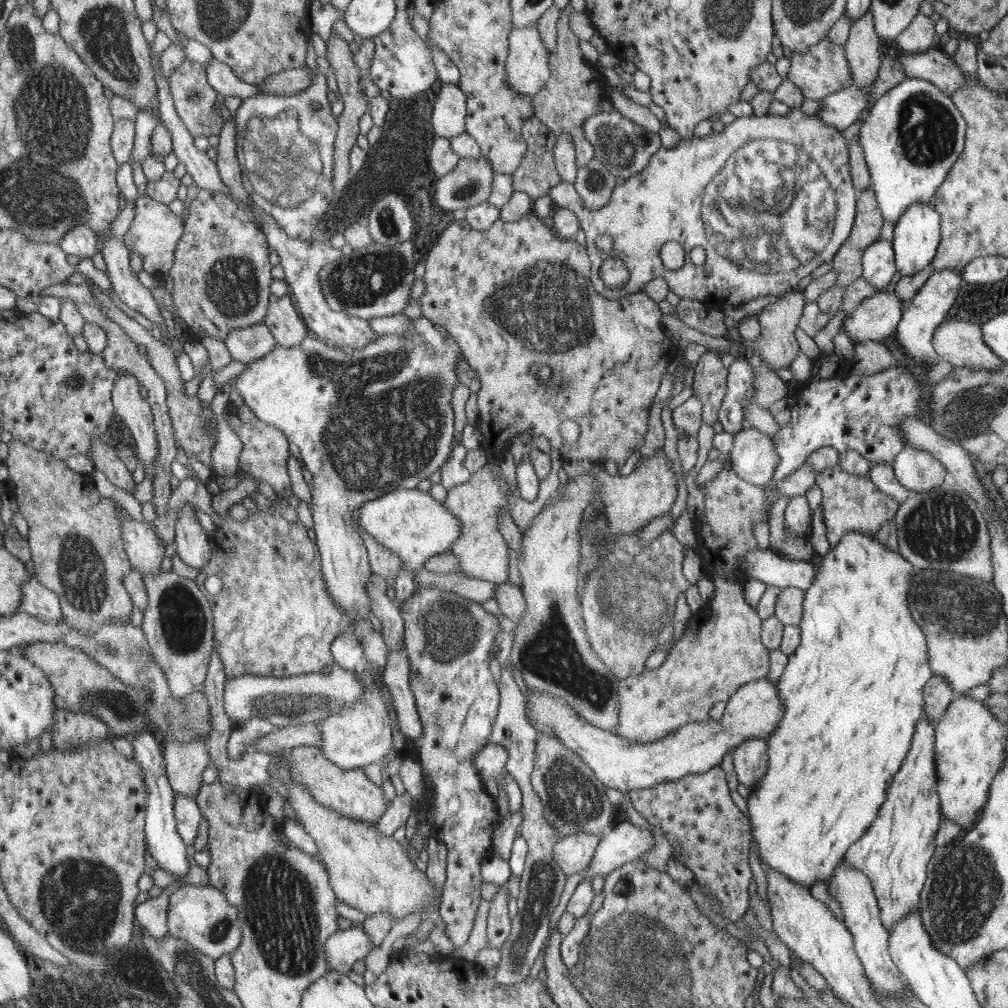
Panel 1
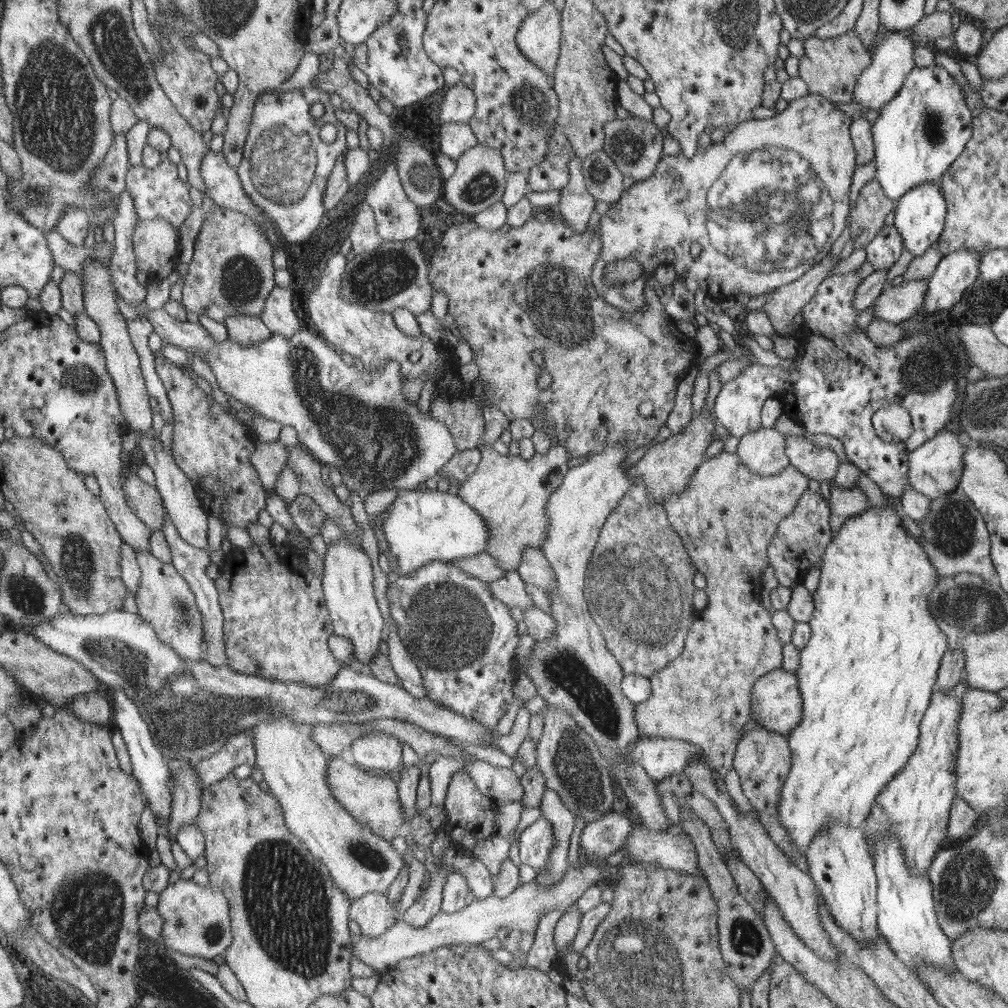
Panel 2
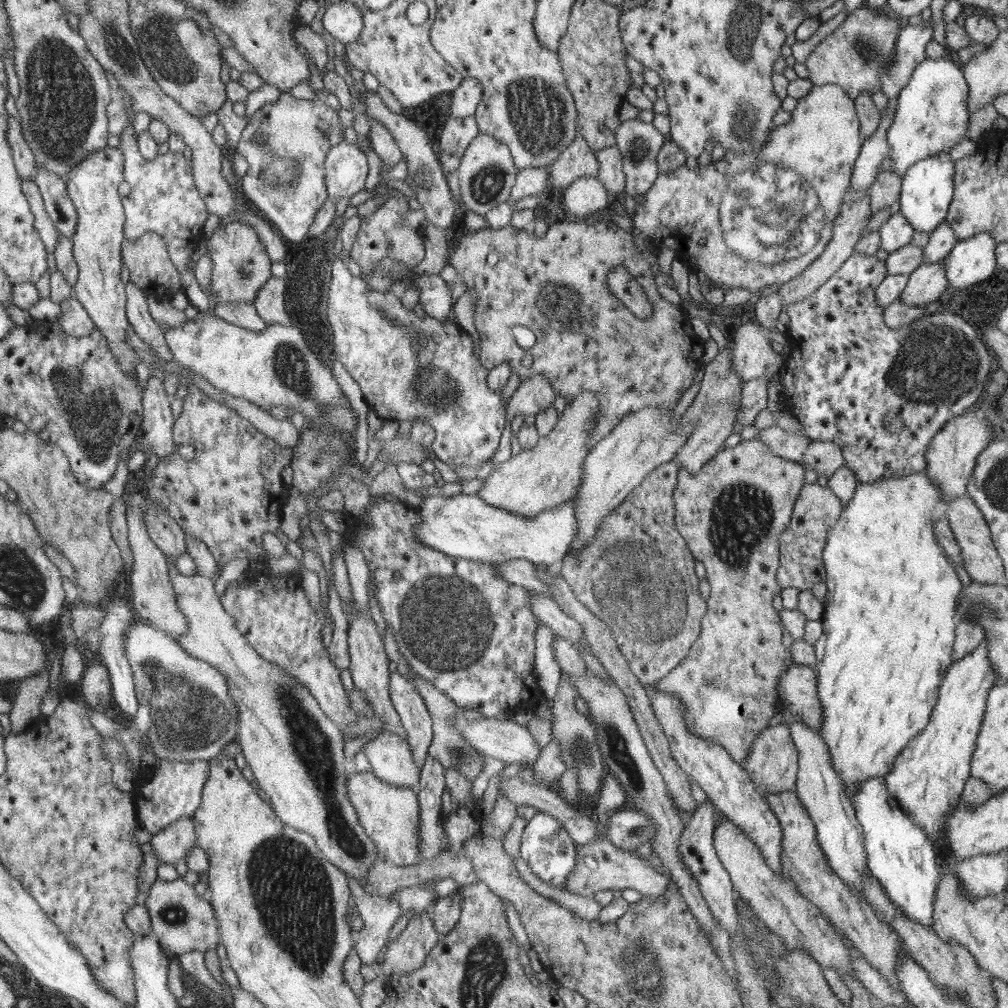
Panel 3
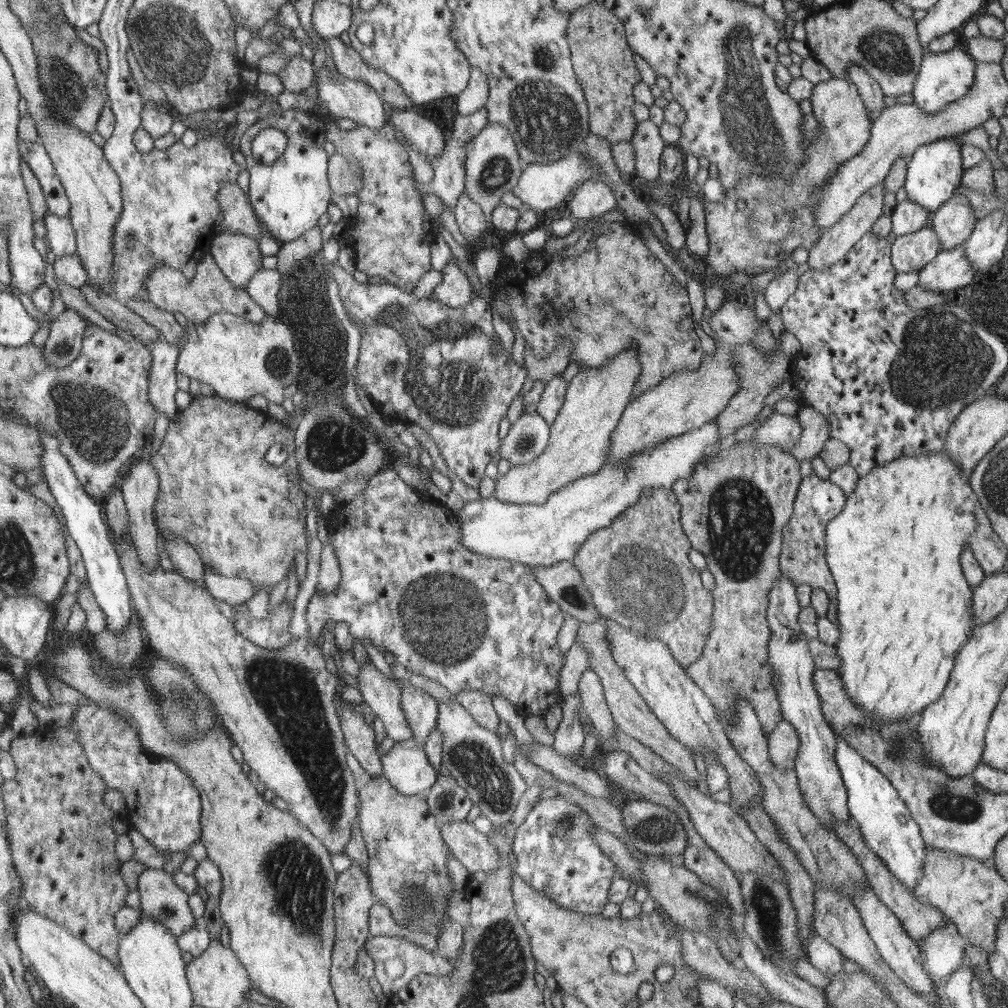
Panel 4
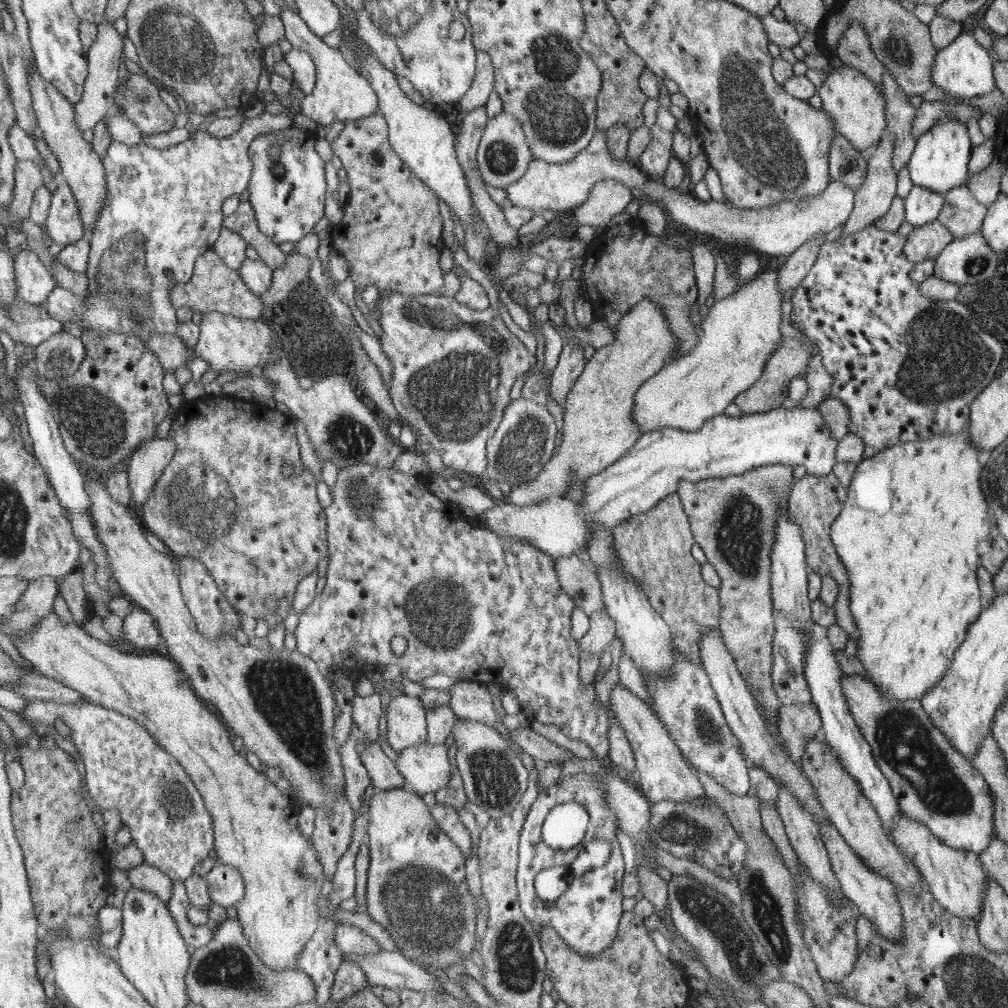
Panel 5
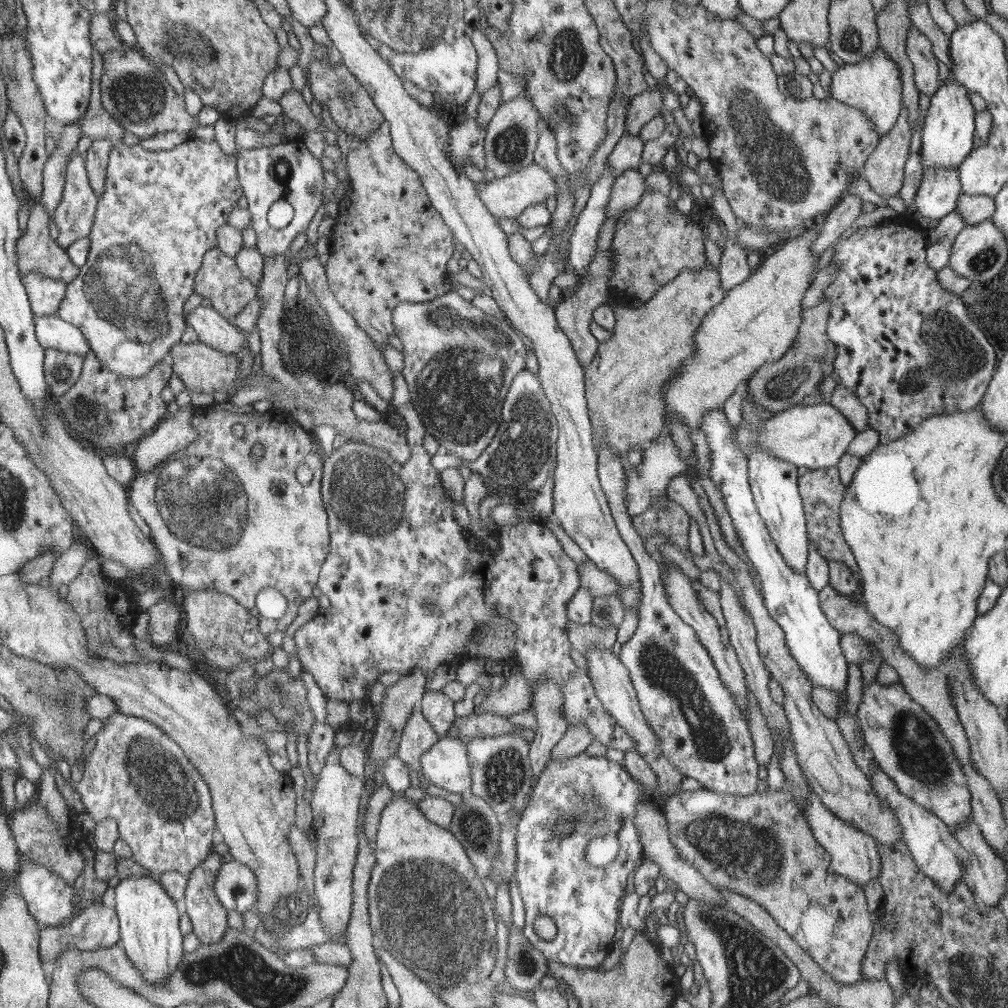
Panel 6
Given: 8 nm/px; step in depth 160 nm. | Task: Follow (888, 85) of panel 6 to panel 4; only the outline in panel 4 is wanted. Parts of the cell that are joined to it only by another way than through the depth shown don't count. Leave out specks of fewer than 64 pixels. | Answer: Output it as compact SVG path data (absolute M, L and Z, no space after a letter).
M833 78L820 82L812 90L810 100L812 112L819 122L819 136L815 140L807 138L807 158L799 164L799 170L789 177L790 182L782 180L781 187L770 190L764 177L758 185L753 185L753 177L745 173L741 174L736 186L725 191L722 201L708 201L699 192L710 244L708 263L711 275L731 276L733 270L743 275L764 274L782 264L776 259L780 251L788 252L789 256L796 248L809 251L820 240L822 230L815 224L812 194L833 177L843 162L865 147L871 135L873 117L864 106L858 88L849 79Z

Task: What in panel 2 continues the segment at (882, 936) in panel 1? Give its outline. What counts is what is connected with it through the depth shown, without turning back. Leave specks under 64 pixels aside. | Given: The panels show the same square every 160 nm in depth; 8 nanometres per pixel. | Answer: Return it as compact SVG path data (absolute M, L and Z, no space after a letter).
M832 824L807 848L806 860L810 876L824 898L826 906L837 920L861 945L869 947L875 943L875 938L880 935L877 928L877 876L873 867L873 858L869 855L869 848L862 836L862 827L852 828L844 824Z

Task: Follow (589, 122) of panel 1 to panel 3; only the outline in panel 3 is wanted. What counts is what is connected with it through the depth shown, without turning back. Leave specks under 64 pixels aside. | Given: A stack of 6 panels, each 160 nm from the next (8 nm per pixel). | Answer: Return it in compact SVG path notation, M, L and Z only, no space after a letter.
M629 119L621 122L621 125L615 130L617 144L620 149L623 160L623 171L626 175L624 192L635 197L643 195L650 190L659 176L659 151L667 138L652 123L644 122L640 119Z

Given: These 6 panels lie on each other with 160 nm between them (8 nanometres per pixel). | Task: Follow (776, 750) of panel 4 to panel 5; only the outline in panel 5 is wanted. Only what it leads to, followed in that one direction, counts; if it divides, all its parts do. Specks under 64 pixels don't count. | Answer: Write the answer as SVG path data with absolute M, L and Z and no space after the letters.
M814 703L781 706L780 734L787 744L787 755L795 763L801 762L809 738L821 734L822 719L820 718L817 704Z

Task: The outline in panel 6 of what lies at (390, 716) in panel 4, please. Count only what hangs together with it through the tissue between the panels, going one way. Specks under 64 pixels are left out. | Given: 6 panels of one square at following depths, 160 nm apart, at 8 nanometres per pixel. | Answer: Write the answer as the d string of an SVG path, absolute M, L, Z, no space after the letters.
M415 708L403 728L397 758L404 760L405 764L408 764L412 770L418 773L420 786L424 789L428 788L429 784L428 779L422 776L420 760L422 760L425 752L431 750L433 744L439 742L439 739L440 736L421 713L420 708Z

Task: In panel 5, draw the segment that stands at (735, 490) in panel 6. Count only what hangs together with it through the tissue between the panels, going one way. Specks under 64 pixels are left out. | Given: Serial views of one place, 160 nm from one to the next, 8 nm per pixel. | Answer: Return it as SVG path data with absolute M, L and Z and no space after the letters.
M812 620L812 623L807 626L807 630L811 632L811 637L805 650L807 653L804 659L804 676L811 692L811 700L814 704L817 704L820 719L822 719L821 735L832 745L844 772L856 779L858 786L860 786L860 792L870 800L870 804L874 806L874 810L879 814L878 818L882 822L882 828L886 830L888 838L894 842L894 837L892 837L894 820L902 815L898 807L898 799L892 793L889 780L882 775L880 768L876 765L872 756L872 747L866 742L850 712L841 685L844 672L837 661L837 652L830 644L827 627Z

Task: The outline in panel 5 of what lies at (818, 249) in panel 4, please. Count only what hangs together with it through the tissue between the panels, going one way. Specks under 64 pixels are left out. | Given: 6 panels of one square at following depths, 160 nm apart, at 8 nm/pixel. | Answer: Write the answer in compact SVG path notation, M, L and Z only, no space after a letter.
M886 134L871 149L867 161L867 175L864 184L855 192L854 208L852 214L845 222L844 232L840 237L851 235L852 232L858 232L865 226L874 224L875 220L884 216L891 207L892 201L896 198L896 188L898 188L897 170L893 167L893 146L896 137L892 134Z

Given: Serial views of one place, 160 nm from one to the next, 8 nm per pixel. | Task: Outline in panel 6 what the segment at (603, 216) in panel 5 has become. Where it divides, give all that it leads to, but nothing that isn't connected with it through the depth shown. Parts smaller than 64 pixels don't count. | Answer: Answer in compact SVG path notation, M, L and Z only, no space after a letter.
M638 169L625 170L613 184L607 203L607 219L620 218L621 214L641 202L645 193L645 178Z

